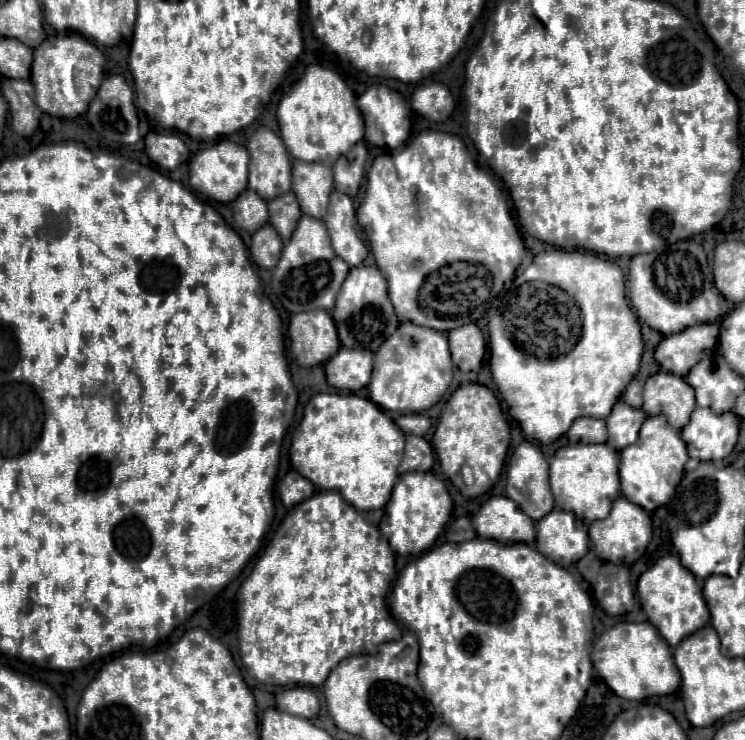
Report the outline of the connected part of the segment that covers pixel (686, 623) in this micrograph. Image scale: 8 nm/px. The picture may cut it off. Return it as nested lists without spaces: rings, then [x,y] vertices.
[[[677,556],[659,558],[647,572],[643,572],[637,582],[637,594],[647,620],[659,630],[659,634],[663,634],[669,646],[677,646],[687,634],[707,626],[711,620],[697,578],[681,566]]]

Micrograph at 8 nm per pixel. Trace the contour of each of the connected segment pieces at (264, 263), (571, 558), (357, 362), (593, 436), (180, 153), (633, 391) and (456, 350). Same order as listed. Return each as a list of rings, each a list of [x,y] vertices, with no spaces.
[[[271,224],[261,226],[253,234],[253,244],[251,244],[251,256],[257,266],[261,268],[273,268],[275,262],[279,262],[279,254],[283,250],[283,240],[279,238],[277,230]]]
[[[551,510],[537,522],[537,550],[567,568],[589,550],[587,526],[575,514]]]
[[[347,350],[339,352],[325,364],[327,382],[333,388],[357,392],[367,386],[373,368],[373,352],[369,350]]]
[[[581,416],[569,428],[567,438],[569,438],[571,444],[579,444],[579,442],[605,442],[607,440],[605,420],[593,418],[593,416]]]
[[[149,132],[145,136],[145,152],[161,170],[175,170],[189,158],[189,150],[177,134]]]
[[[631,380],[629,386],[625,388],[621,400],[633,408],[641,408],[641,392],[643,392],[643,384],[639,380]]]
[[[465,324],[449,332],[449,348],[453,362],[461,372],[479,370],[485,356],[485,338],[475,324]]]

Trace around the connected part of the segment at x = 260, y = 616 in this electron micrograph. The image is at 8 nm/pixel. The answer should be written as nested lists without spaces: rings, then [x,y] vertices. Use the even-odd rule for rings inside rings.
[[[317,492],[313,494],[313,498],[303,500],[301,504],[297,504],[281,522],[281,526],[277,528],[273,540],[267,544],[263,556],[259,558],[259,562],[255,564],[253,572],[249,574],[249,578],[241,584],[239,594],[237,594],[237,608],[239,610],[238,625],[238,643],[239,654],[242,660],[241,674],[246,684],[251,687],[263,687],[266,684],[275,684],[275,686],[293,686],[293,684],[301,684],[301,686],[321,686],[327,680],[327,674],[347,656],[351,654],[375,654],[377,646],[383,642],[391,642],[391,640],[399,640],[401,638],[401,630],[395,624],[390,611],[385,606],[385,594],[391,586],[395,578],[395,554],[389,548],[389,542],[381,536],[381,532],[367,524],[365,518],[361,516],[361,512],[357,512],[351,504],[343,502],[339,492]]]

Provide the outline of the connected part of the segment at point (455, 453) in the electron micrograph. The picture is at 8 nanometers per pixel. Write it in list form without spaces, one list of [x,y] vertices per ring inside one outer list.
[[[463,384],[447,400],[433,434],[433,448],[437,452],[443,474],[467,498],[487,492],[500,477],[509,450],[509,426],[501,412],[497,396],[483,384]]]

